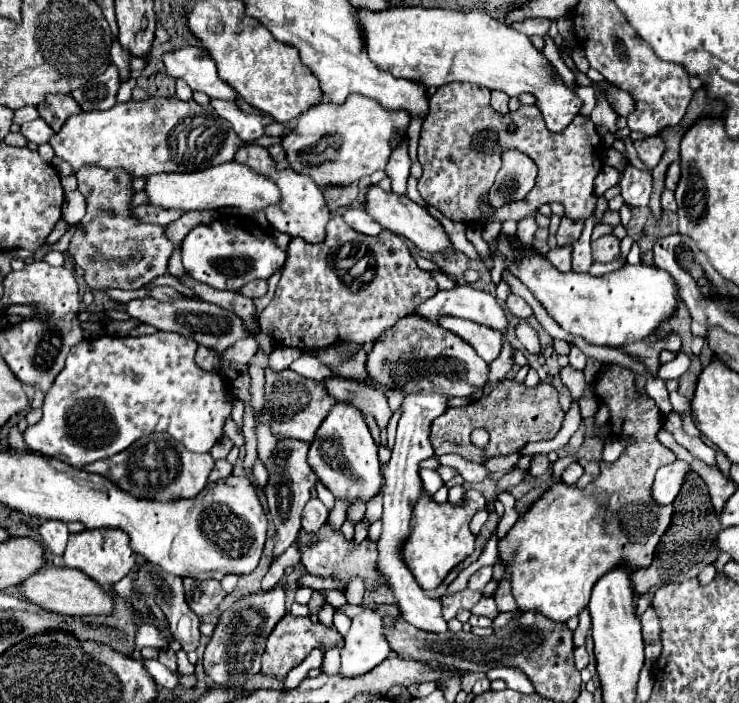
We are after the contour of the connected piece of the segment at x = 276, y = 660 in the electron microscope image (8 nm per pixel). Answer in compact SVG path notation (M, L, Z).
M287 613L271 631L269 639L267 639L267 647L263 653L263 673L273 675L273 677L285 677L289 669L293 669L295 665L299 665L313 647L325 647L329 649L331 645L339 645L343 647L343 637L339 635L337 629L329 629L321 623L313 623L309 617L295 617L291 613Z

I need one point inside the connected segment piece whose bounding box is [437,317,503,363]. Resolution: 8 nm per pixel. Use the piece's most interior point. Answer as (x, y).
(487, 343)

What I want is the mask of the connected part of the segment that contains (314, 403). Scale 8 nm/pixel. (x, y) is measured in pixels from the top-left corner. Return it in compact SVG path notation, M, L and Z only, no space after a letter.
M265 369L265 403L261 411L261 423L269 425L275 439L303 439L311 441L315 437L317 427L321 425L323 417L335 405L335 399L325 391L321 383L313 379L305 379L291 369L285 371L271 371Z

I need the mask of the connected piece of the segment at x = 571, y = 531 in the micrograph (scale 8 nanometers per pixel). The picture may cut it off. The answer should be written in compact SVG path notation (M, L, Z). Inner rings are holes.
M611 365L595 379L595 395L611 409L613 435L633 437L633 443L627 445L615 463L601 463L599 477L585 489L577 489L575 485L565 485L561 481L553 483L499 541L499 559L507 567L511 565L511 593L521 611L535 611L553 621L565 623L569 617L579 615L579 611L587 607L591 587L601 575L605 575L605 571L611 571L611 567L617 567L619 563L625 563L631 569L651 563L655 545L669 527L673 513L671 505L659 507L653 503L651 485L657 469L675 463L677 457L655 439L655 433L661 429L661 411L655 401L647 397L643 387L645 377L619 365Z

